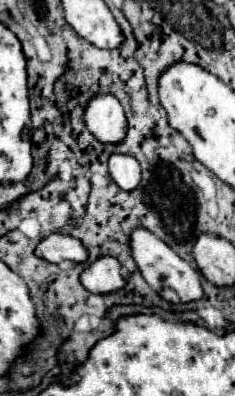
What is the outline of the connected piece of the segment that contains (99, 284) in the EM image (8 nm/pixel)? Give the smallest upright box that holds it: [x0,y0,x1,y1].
[80,256,126,294]

